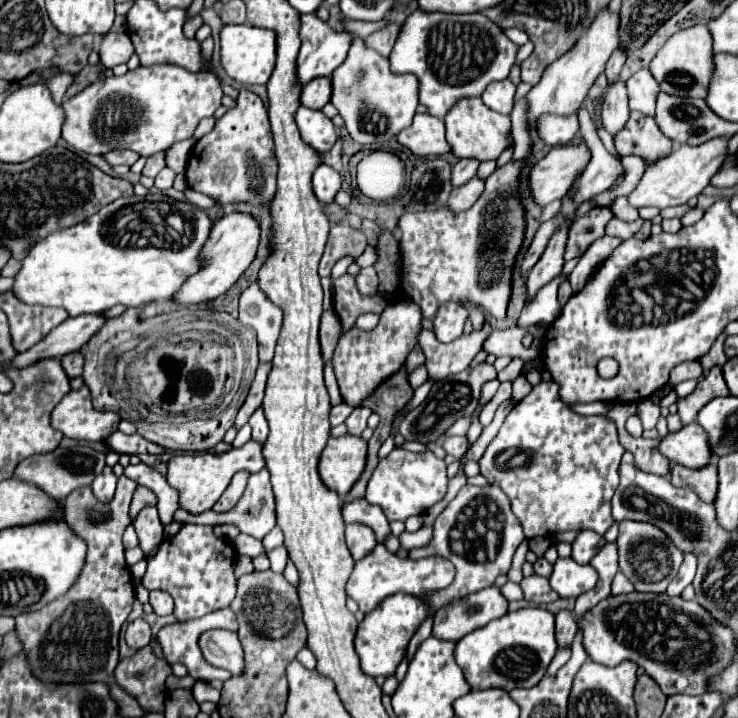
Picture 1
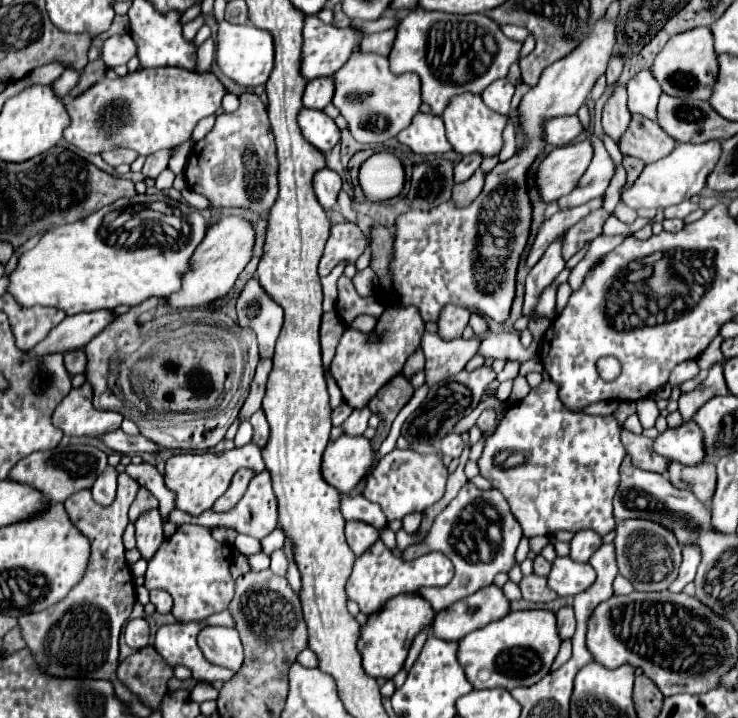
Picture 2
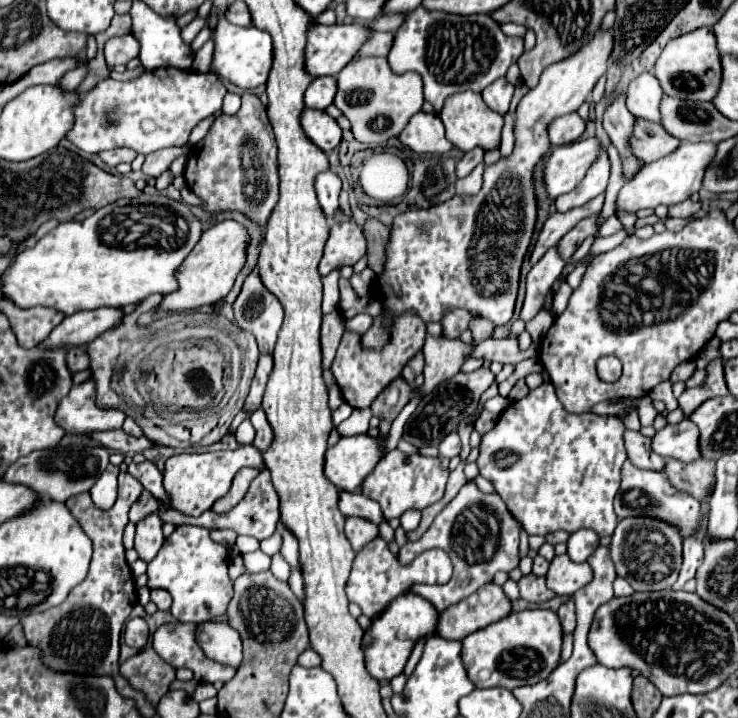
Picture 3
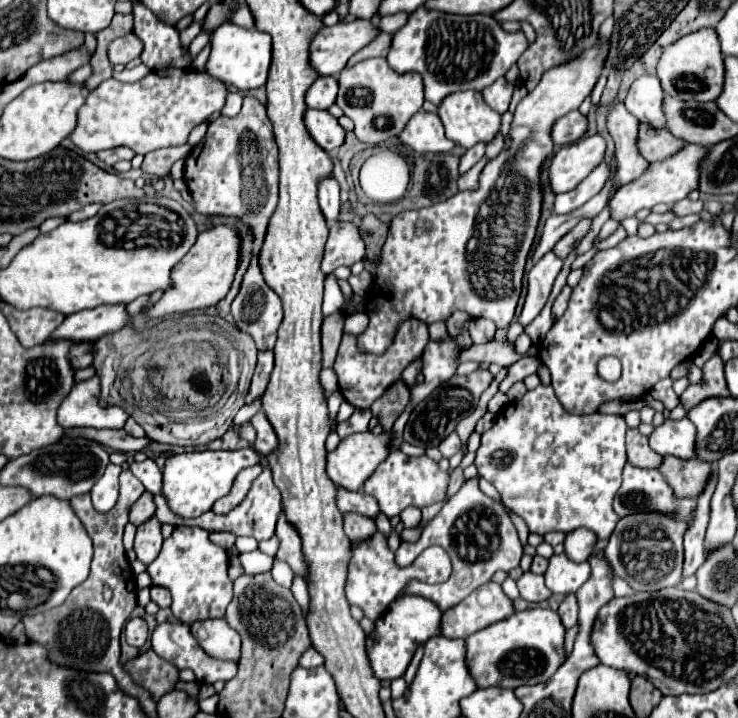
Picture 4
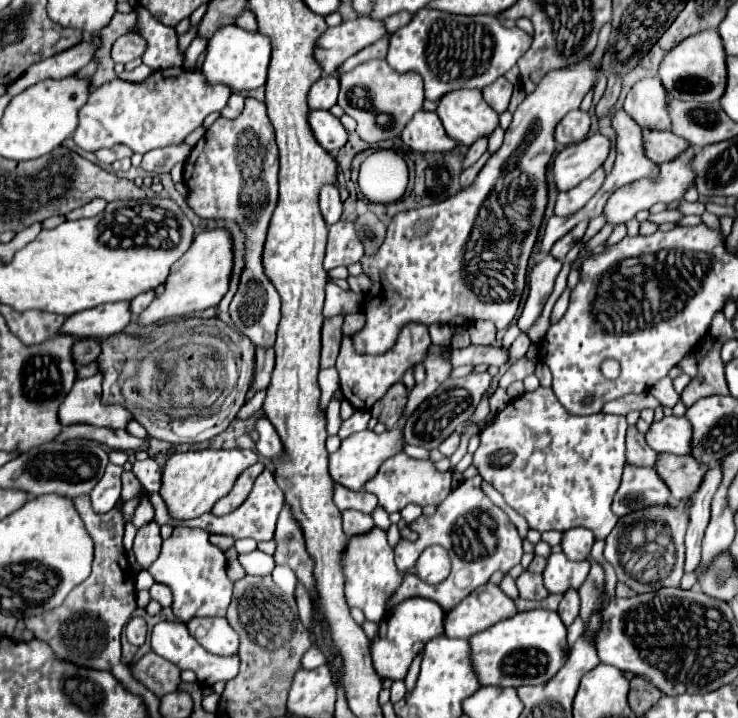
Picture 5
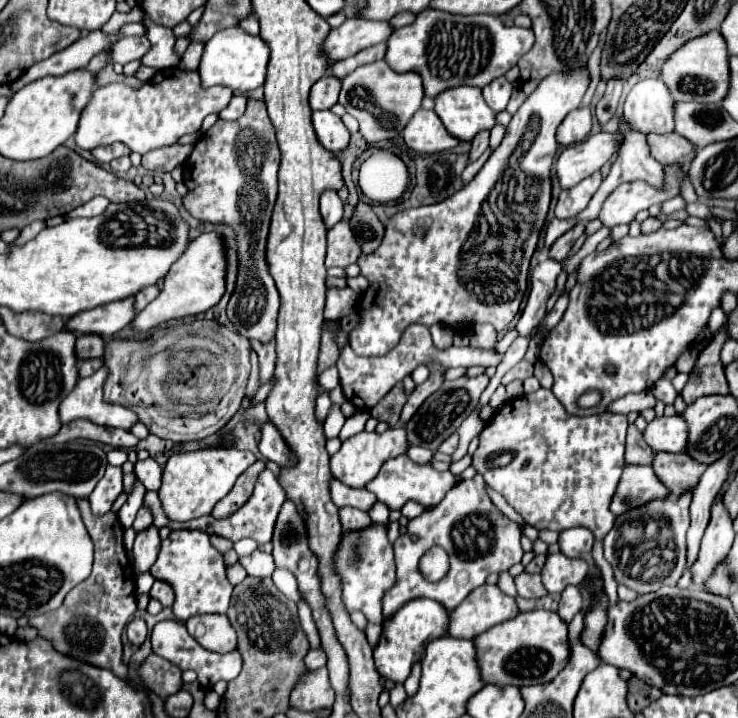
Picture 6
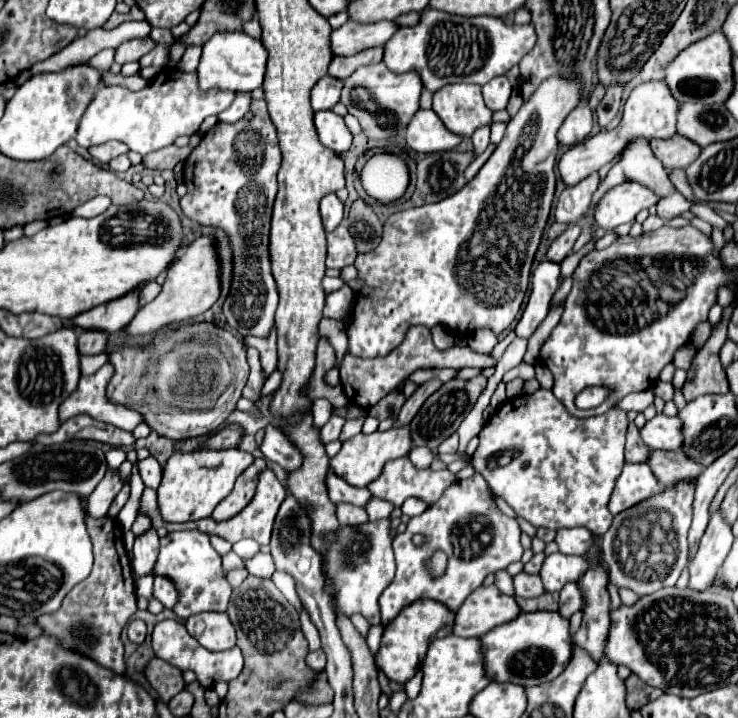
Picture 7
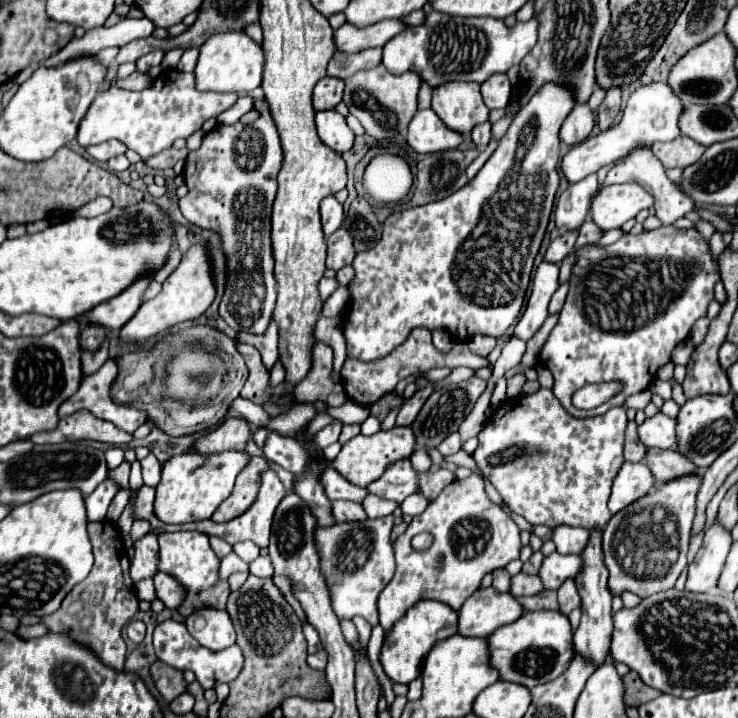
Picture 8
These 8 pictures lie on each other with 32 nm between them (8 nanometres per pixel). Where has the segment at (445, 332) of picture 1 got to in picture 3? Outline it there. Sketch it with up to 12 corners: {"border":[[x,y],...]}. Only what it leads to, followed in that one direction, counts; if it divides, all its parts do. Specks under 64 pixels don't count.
{"border":[[450,310],[442,318],[444,336],[458,338],[470,322],[466,310]]}

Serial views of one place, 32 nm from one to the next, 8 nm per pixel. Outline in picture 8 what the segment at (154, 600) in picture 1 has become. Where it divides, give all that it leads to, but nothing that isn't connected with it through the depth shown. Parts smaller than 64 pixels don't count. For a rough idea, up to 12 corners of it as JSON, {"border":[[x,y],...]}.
{"border":[[166,572],[154,576],[156,596],[168,608],[180,608],[184,588]]}

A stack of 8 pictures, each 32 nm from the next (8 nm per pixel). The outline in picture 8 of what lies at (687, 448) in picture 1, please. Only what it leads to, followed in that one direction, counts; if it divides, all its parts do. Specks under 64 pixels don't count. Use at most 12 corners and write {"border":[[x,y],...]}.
{"border":[[658,412],[638,426],[642,444],[676,446],[676,420]]}

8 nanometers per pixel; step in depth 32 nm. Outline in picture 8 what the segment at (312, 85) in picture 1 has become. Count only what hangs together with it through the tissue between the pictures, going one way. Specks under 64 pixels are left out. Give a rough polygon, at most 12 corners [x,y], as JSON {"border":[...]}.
{"border":[[324,76],[314,88],[316,110],[342,102],[344,80]]}

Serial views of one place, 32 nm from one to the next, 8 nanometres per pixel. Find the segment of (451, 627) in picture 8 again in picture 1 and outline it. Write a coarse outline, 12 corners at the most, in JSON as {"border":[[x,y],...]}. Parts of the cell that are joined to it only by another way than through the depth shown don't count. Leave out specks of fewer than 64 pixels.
{"border":[[388,596],[358,626],[364,674],[392,676],[430,608]]}

